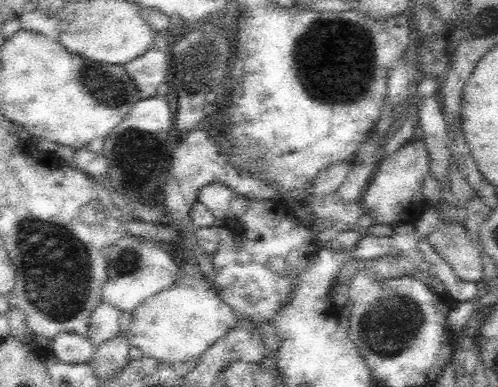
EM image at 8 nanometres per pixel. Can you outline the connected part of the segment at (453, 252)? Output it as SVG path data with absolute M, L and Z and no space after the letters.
M440 222L427 239L460 280L477 283L482 279L482 252L469 239L463 225Z

